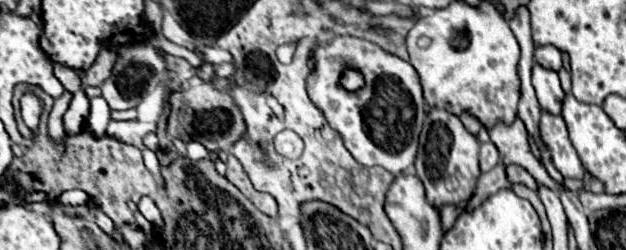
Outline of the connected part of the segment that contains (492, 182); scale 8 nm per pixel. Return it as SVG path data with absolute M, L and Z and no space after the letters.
M499 162L495 168L491 168L489 172L483 172L481 178L477 180L477 188L475 188L475 194L473 198L469 200L467 204L467 210L473 210L475 206L479 206L489 194L495 194L503 188L511 188L511 182L507 180L507 174L505 174L505 166Z

